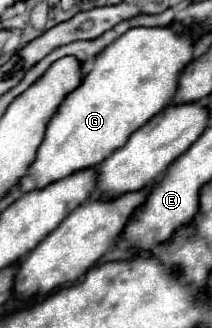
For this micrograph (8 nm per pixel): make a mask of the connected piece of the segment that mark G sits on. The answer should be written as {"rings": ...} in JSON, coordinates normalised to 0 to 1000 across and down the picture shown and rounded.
{"rings":[[[627,85],[514,134],[458,177],[439,207],[392,232],[382,256],[325,280],[259,348],[241,354],[175,476],[137,506],[127,537],[165,543],[165,573],[193,579],[269,549],[297,549],[373,518],[420,518],[467,506],[524,463],[590,445],[608,415],[693,378],[731,348],[750,348],[807,305],[835,274],[835,238],[863,201],[910,171],[910,110],[854,104],[854,91],[797,85]]]}

